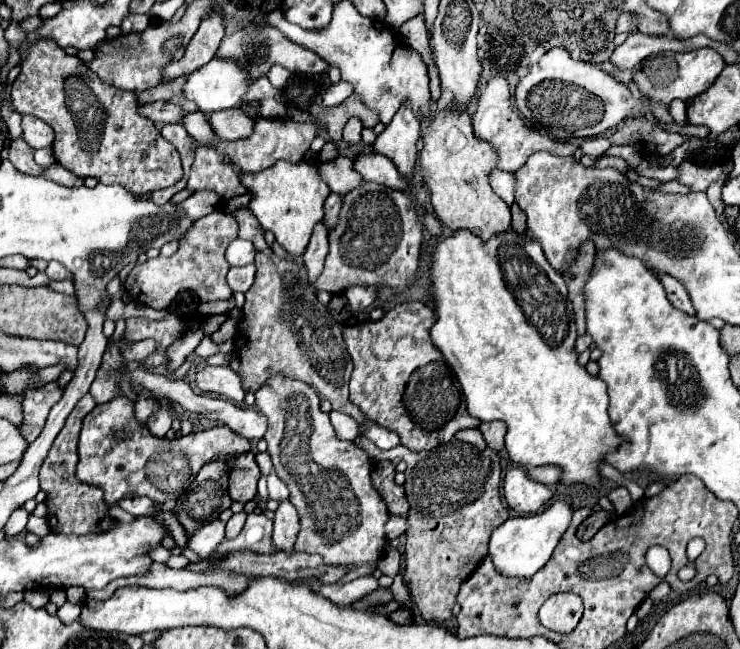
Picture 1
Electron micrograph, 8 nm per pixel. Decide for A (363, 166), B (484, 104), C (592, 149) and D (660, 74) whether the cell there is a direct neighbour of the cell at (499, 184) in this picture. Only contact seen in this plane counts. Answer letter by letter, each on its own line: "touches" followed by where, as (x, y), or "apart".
A: apart
B: touches (504, 170)
C: apart
D: apart

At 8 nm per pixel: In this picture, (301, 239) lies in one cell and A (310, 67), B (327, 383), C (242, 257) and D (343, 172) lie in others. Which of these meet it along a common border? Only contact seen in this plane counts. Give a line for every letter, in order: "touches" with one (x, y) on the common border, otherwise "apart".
A: apart
B: touches (256, 218)
C: apart
D: touches (322, 178)

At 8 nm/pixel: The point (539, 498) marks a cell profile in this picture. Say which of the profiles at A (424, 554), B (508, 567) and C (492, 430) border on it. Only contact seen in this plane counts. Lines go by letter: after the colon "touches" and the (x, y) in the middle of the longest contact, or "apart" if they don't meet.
A: touches (501, 490)
B: touches (535, 512)
C: apart

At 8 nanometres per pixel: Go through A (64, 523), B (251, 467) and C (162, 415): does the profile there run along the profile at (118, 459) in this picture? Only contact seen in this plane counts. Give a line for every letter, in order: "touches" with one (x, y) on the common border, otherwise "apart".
A: touches (78, 461)
B: touches (240, 453)
C: touches (154, 434)

